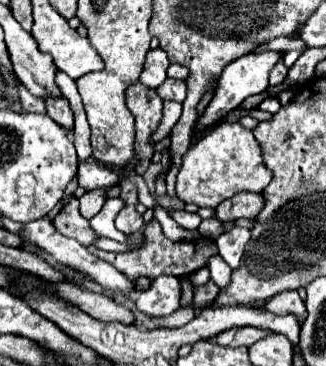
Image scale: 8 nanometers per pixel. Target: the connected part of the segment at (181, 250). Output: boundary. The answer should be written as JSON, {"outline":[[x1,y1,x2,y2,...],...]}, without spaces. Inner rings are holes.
{"outline":[[153,218,149,224,145,224,145,230,143,230,143,244,131,252,125,252,125,254,113,254,113,252,103,252,103,250,97,250,97,248,91,248,91,252,103,260,107,260,109,264,113,264,119,272,123,272,129,280,137,280,141,276,147,276,147,278,157,278,161,274,171,274,171,276,189,276,193,274,195,270,199,268,205,268,209,264,209,258,217,254,217,246,213,240,179,240,179,242,173,242,169,240,163,230,161,230,161,224]]}

